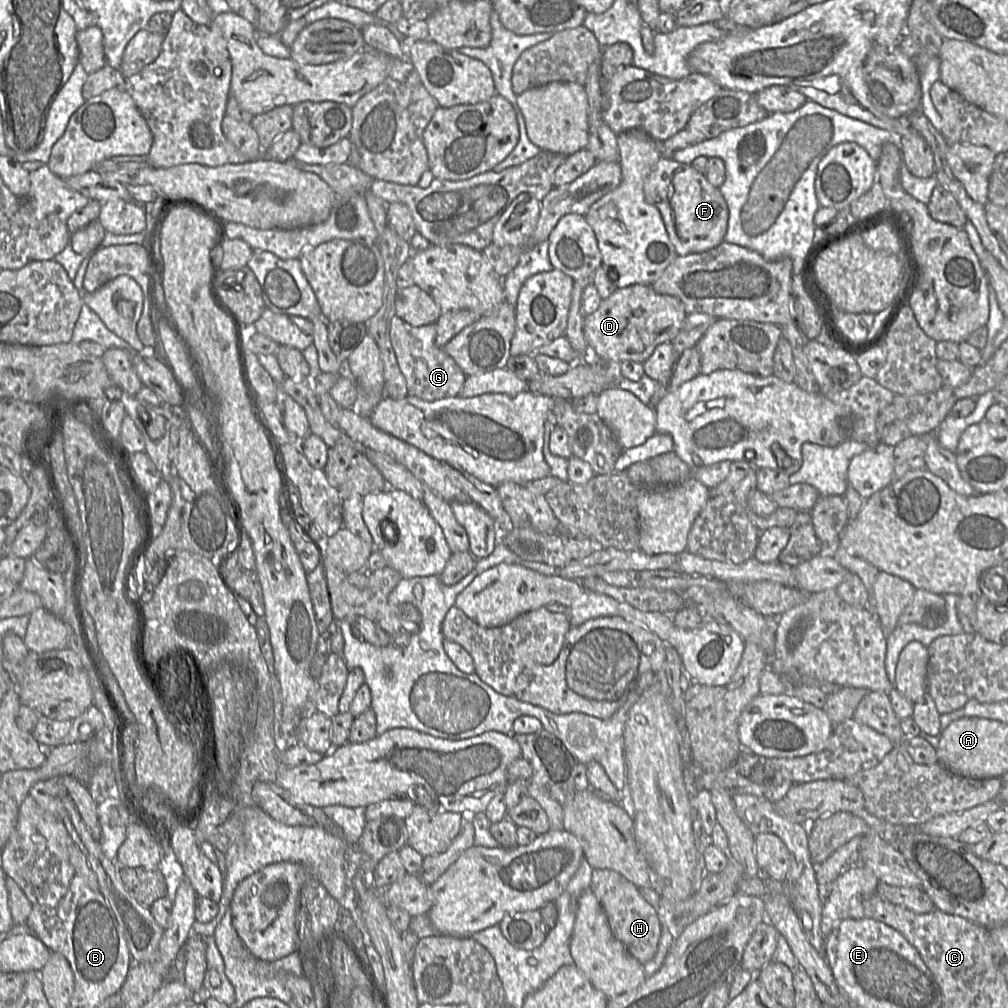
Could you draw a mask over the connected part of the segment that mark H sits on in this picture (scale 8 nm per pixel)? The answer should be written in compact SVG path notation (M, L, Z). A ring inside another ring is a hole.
M593 869L589 889L604 910L612 934L641 964L650 961L658 948L662 924L656 910L640 895L639 888L609 869Z

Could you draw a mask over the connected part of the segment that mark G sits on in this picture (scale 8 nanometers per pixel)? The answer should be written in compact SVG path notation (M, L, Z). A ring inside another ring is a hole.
M394 316L391 320L389 333L399 368L406 380L409 395L425 401L459 396L467 376L443 348L435 345L435 323L415 327Z

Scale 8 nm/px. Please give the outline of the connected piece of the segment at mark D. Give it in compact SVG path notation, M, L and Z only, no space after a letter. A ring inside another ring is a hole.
M632 284L617 288L609 297L602 299L599 307L584 316L583 332L587 341L591 359L620 363L625 360L643 363L655 348L665 342L672 342L678 334L687 313L683 303L675 296L659 294L650 284Z

